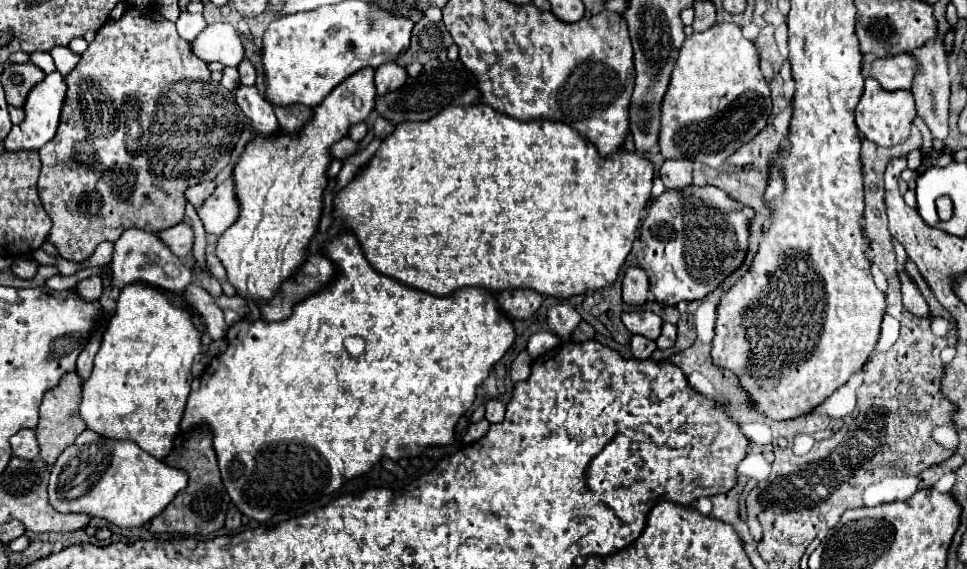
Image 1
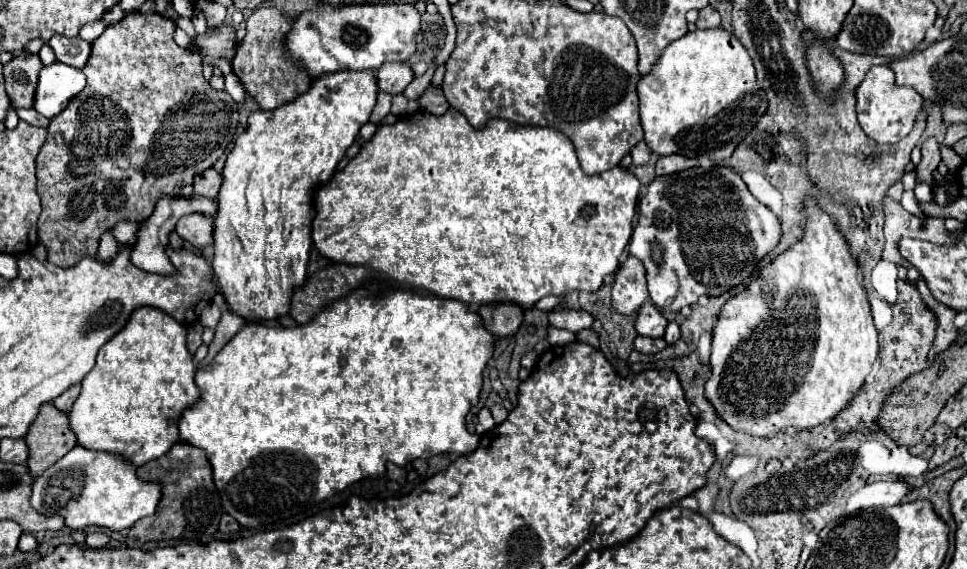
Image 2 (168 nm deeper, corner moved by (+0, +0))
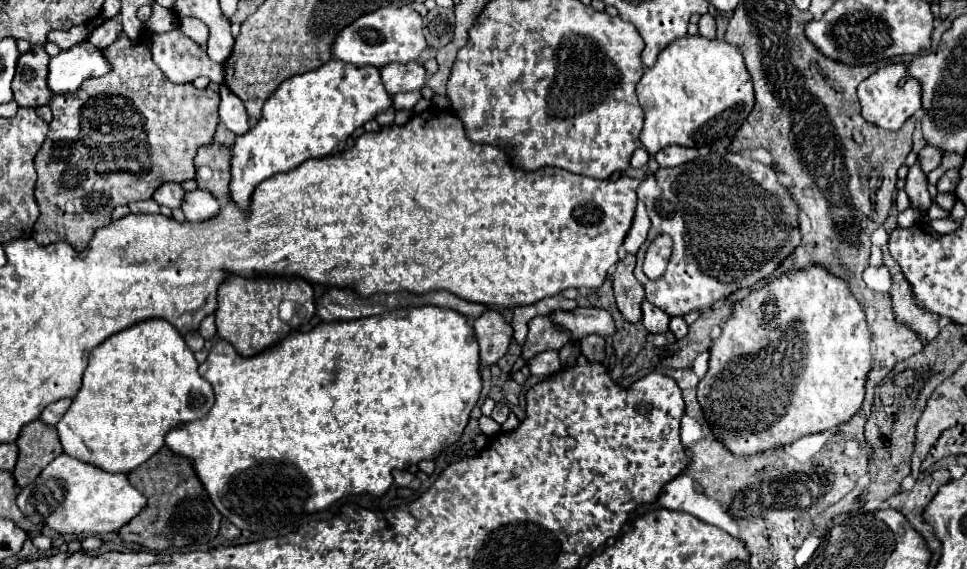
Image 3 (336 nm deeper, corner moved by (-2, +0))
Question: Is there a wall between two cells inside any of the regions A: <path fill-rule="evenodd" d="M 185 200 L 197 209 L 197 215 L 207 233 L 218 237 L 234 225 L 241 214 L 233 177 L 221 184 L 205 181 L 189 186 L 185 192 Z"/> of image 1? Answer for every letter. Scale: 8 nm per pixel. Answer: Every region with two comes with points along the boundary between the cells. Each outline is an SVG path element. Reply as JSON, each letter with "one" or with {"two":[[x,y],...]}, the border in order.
{"A":{"two":[[217,184],[201,206],[196,208]]}}

